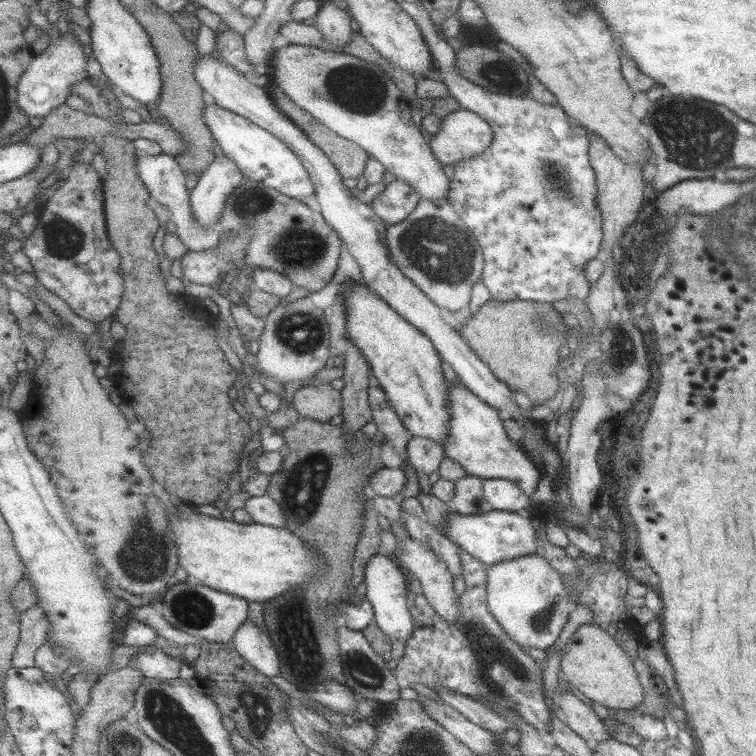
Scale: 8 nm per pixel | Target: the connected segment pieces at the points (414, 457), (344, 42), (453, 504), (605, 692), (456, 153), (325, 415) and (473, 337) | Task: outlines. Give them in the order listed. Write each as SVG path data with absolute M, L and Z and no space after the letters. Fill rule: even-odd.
M413 437L406 446L408 462L416 471L429 474L437 470L439 463L443 460L442 446L429 438Z
M322 3L319 12L315 15L315 24L321 29L332 51L348 53L344 48L348 45L351 32L350 12L339 8L335 3Z
M465 474L454 480L454 495L449 502L451 510L464 515L476 515L489 512L492 506L482 493L482 479Z
M585 623L579 625L575 632L569 637L565 646L561 649L562 659L560 660L560 672L567 682L577 688L585 698L589 698L593 703L598 703L608 708L629 710L641 705L643 700L643 691L637 673L631 665L631 657L615 643L615 638L606 630L597 625Z
M459 108L440 119L439 130L430 135L428 145L443 167L481 154L491 139L490 126L480 116Z
M330 383L305 385L293 394L293 404L302 415L328 423L333 416L342 414L342 391Z
M489 300L463 326L457 326L456 330L471 351L489 368L493 377L504 382L512 391L524 393L535 404L546 404L553 397L560 383L556 371L567 367L561 364L563 356L559 352L559 346L565 342L565 322L560 309L557 310L552 304L549 306L549 303L539 304L529 300Z

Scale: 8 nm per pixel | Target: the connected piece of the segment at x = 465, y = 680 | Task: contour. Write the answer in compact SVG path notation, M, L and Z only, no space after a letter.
M462 548L459 554L461 576L466 586L458 597L459 618L453 624L437 619L423 595L412 598L412 634L405 640L404 653L392 670L396 683L401 689L411 683L424 684L427 688L441 685L477 701L481 698L486 700L481 703L491 710L493 707L505 709L508 718L517 713L524 723L547 737L550 710L542 695L542 669L506 635L488 611L486 570L490 566L479 562Z

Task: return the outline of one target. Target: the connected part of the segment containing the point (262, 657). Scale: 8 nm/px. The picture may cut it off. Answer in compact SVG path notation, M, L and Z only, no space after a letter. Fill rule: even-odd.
M245 621L234 636L233 644L239 654L267 676L280 676L280 654L265 629Z

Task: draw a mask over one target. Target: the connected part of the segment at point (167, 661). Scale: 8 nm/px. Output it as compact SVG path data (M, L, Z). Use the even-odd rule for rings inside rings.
M145 649L133 657L134 664L145 677L168 681L181 676L181 661L167 655L161 649Z

